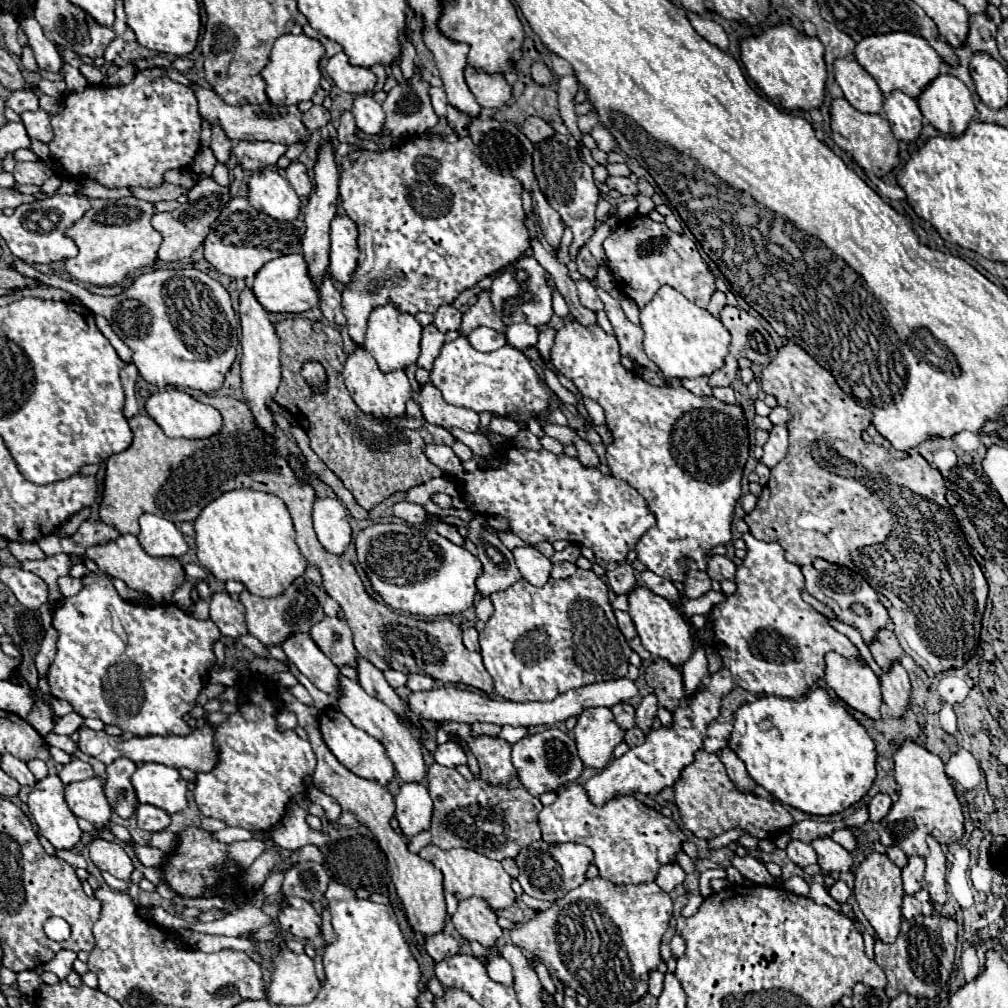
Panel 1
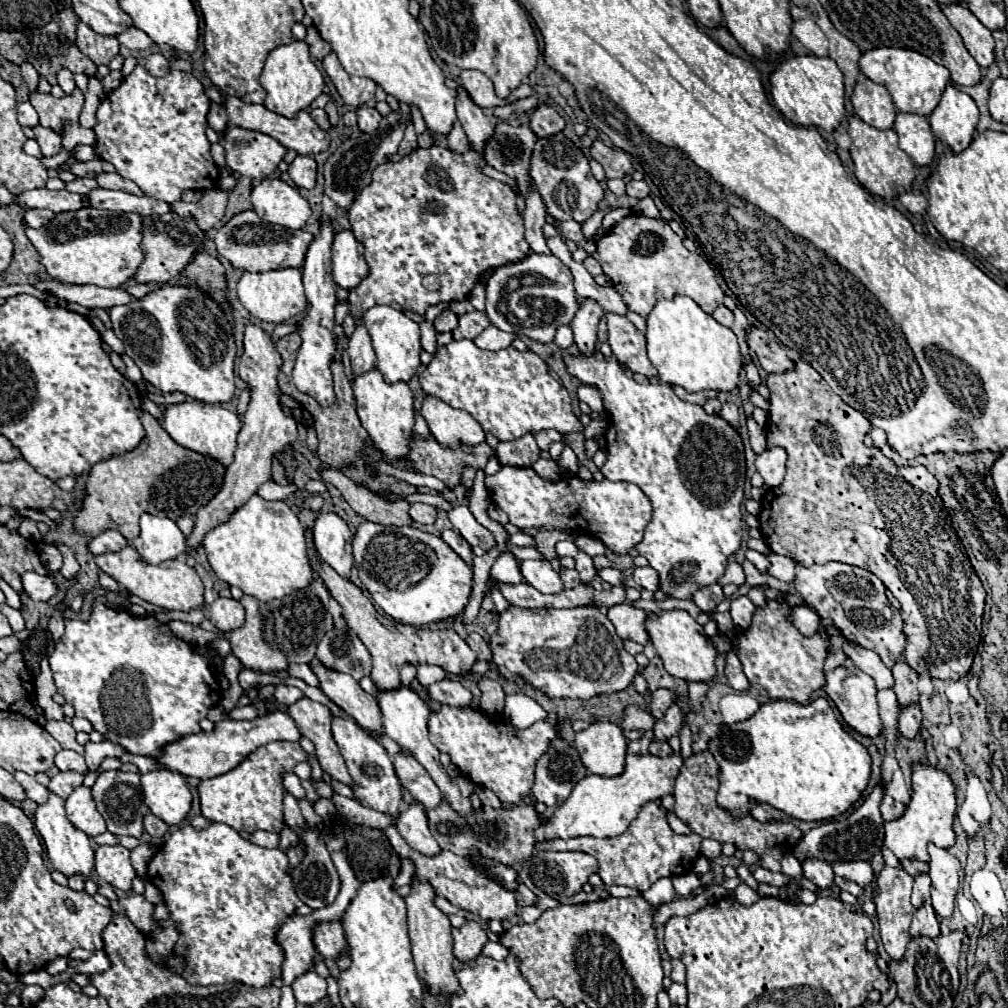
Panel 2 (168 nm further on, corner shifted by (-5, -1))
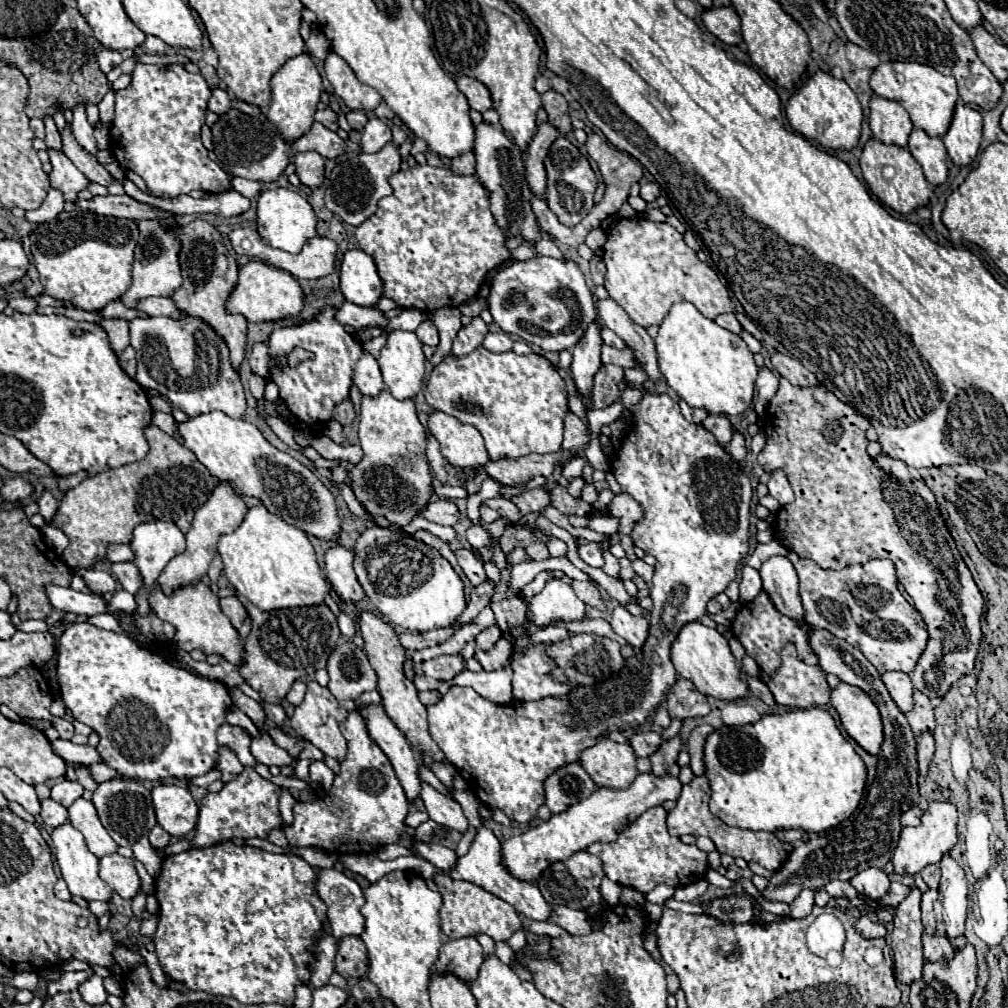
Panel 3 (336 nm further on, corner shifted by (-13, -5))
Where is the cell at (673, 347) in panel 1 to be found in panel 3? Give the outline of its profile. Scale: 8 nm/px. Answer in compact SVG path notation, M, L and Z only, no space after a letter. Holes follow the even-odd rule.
M681 301L671 307L659 325L655 349L667 385L691 407L703 407L709 413L739 415L751 405L757 379L753 353L739 335L707 319L693 303Z

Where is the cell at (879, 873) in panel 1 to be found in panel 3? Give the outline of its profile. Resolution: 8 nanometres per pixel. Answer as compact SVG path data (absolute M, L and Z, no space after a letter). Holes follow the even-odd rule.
M917 887L909 889L905 901L895 907L893 931L891 931L891 949L895 955L895 975L899 981L911 985L921 979L923 969L923 947L921 947L921 891Z

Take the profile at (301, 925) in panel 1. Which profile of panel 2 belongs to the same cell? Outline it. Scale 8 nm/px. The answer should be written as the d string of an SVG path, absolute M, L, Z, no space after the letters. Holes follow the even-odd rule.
M329 921L315 927L315 947L319 955L337 961L349 953L349 945L341 927L341 921Z

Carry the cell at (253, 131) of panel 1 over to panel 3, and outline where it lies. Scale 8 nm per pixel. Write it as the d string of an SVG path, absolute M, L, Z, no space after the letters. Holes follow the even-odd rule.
M313 123L309 133L297 137L297 141L291 141L289 145L295 151L317 151L321 157L327 159L335 159L345 151L343 139L335 131L323 127L321 123Z

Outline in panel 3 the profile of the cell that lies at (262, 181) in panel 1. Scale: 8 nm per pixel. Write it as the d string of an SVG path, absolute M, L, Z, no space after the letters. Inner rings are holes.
M269 189L259 195L257 205L257 231L261 233L263 241L275 249L299 253L307 239L315 237L315 225L317 215L307 199L303 199L299 193L291 189Z

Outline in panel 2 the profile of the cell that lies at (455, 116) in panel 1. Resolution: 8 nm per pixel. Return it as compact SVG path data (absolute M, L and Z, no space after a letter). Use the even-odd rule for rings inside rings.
M459 123L453 125L453 131L447 135L447 141L449 141L449 149L453 153L465 153L469 149L469 141L467 141L465 131L461 129Z

